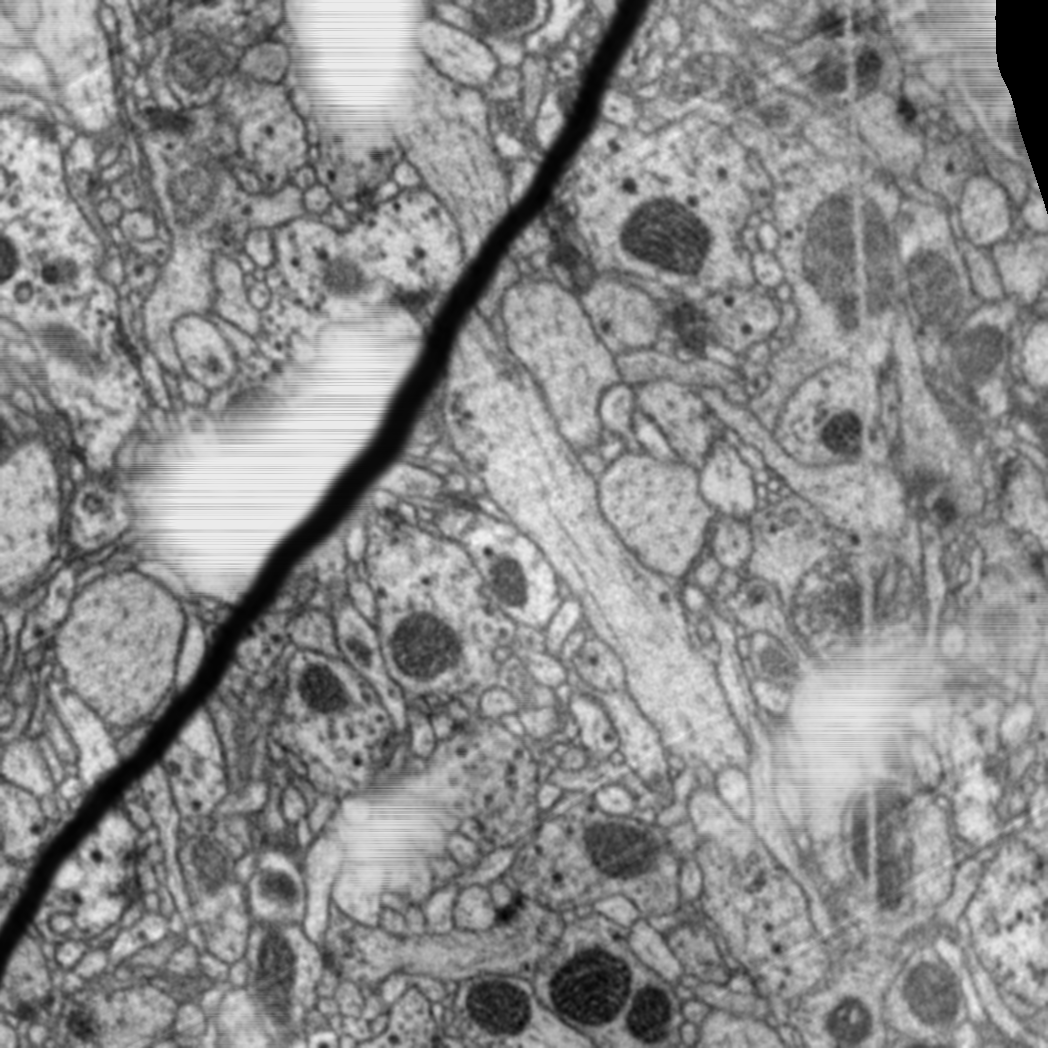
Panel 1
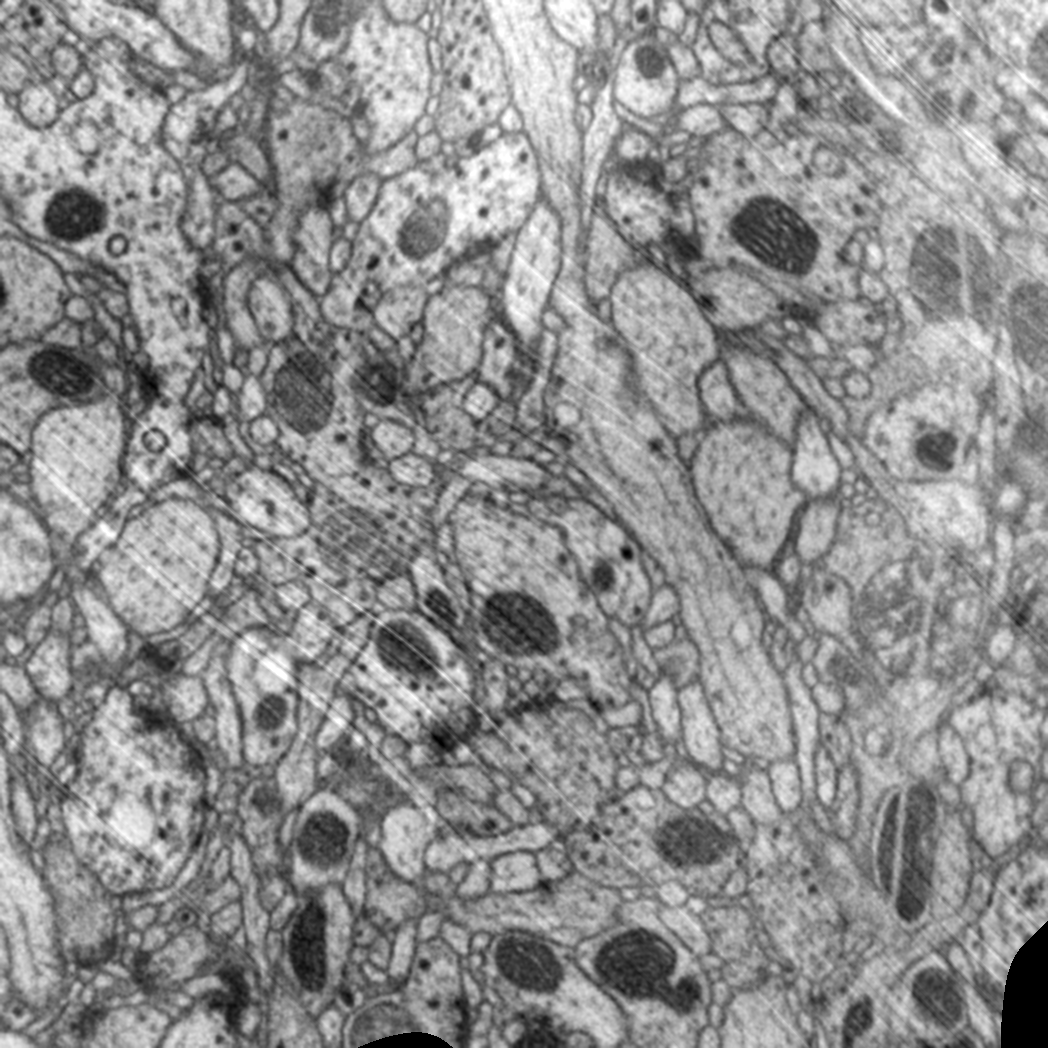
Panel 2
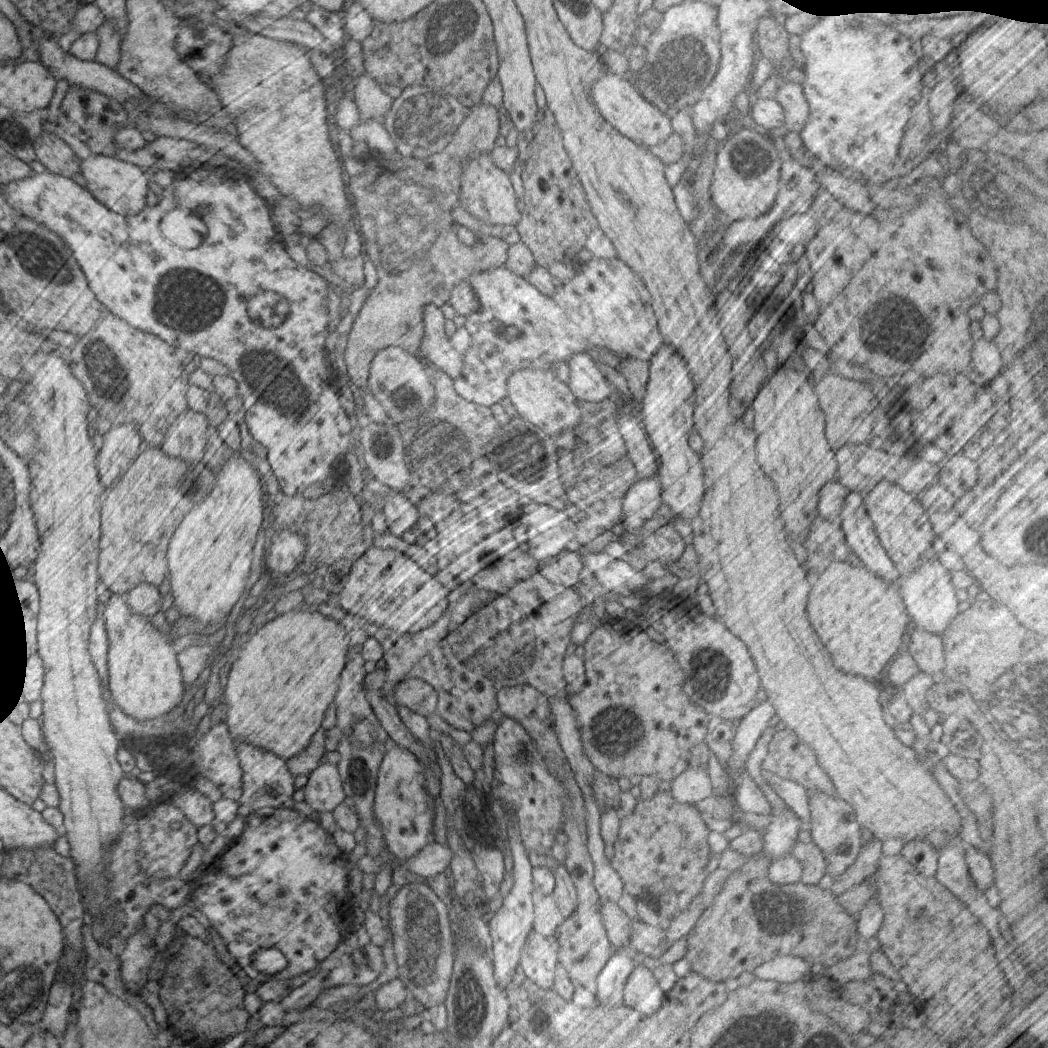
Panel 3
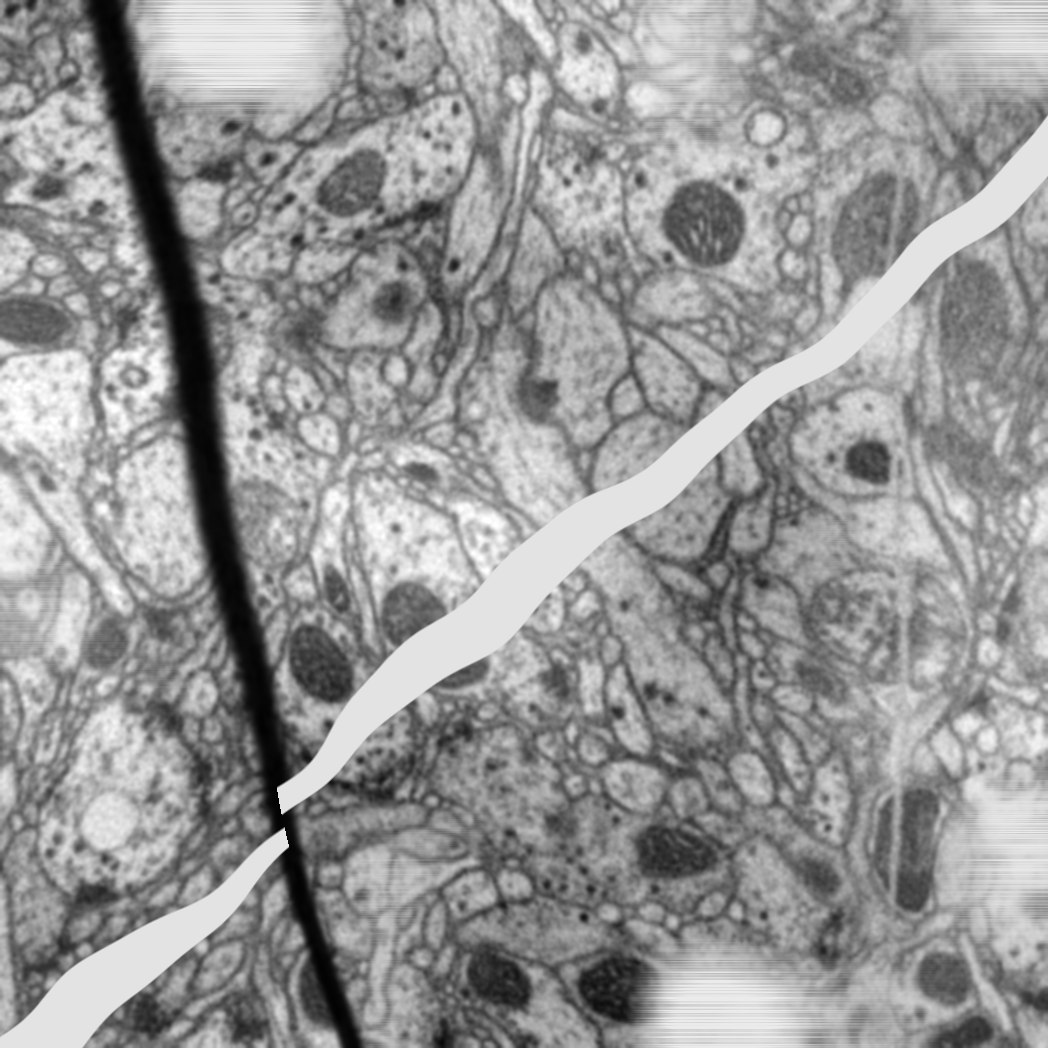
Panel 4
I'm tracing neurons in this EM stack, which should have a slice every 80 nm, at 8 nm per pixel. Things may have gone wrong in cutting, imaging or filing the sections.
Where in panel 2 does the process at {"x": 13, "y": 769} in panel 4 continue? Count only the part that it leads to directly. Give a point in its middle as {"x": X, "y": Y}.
{"x": 25, "y": 806}

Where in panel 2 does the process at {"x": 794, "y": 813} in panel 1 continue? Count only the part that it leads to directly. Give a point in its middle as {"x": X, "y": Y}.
{"x": 827, "y": 774}

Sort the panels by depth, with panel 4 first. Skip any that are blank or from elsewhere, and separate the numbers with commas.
4, 2, 1, 3

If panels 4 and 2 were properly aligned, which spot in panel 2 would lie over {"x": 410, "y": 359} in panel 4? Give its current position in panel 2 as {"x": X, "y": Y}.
{"x": 489, "y": 385}

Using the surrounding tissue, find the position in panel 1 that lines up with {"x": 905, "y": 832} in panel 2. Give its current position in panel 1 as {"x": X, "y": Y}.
{"x": 878, "y": 832}

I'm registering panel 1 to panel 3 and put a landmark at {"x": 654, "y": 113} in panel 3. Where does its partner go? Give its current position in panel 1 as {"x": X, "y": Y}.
{"x": 478, "y": 51}

